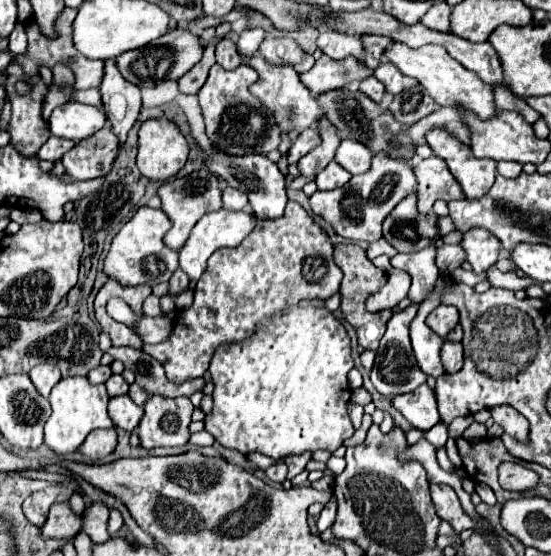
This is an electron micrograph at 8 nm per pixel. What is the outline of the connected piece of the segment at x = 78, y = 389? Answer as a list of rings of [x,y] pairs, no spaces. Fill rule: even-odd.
[[[71,376],[71,378],[59,380],[59,384],[55,384],[49,394],[49,402],[51,402],[53,414],[45,422],[45,444],[57,456],[75,452],[83,444],[83,440],[87,438],[87,434],[91,430],[113,426],[113,422],[107,414],[109,396],[107,396],[105,384],[93,386],[93,384],[89,384],[89,380],[85,376]]]

